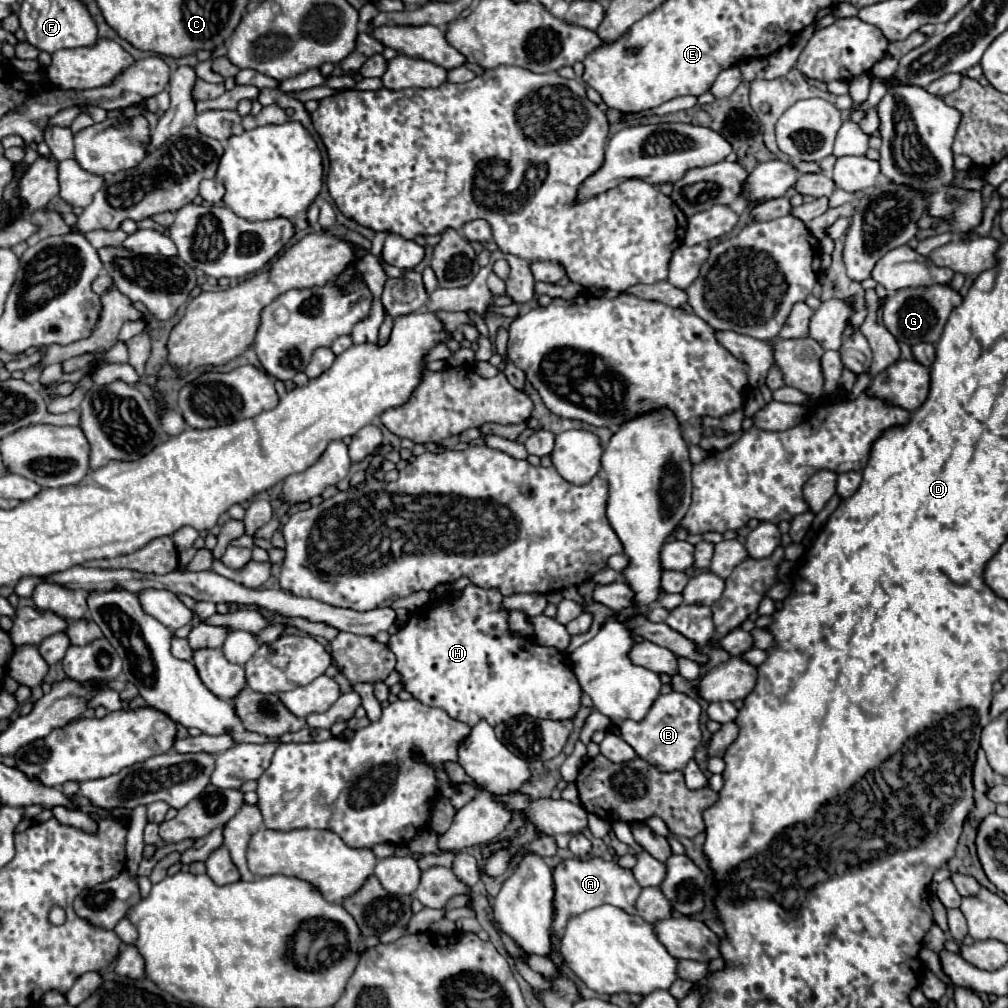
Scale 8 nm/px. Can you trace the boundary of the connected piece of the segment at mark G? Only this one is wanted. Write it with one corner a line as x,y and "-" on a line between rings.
934,284
934,286
920,286
920,288
904,288
896,290
888,296
882,316
884,316
884,328
898,340
908,346
930,342
936,344
944,332
944,324
950,316
950,312
962,302
962,296
952,290
950,284

